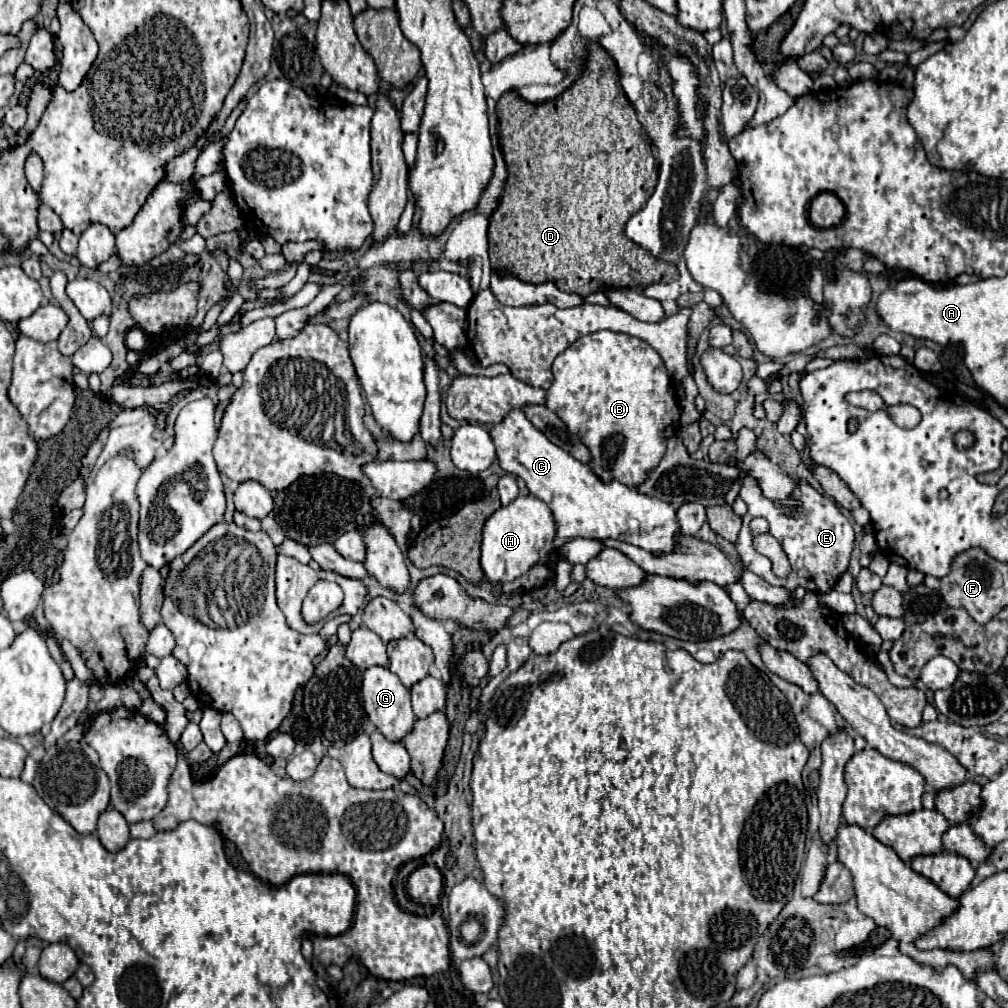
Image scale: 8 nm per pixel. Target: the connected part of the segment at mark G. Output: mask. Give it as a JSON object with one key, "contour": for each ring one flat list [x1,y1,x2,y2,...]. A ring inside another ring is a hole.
{"contour":[[373,665,371,669,363,671,363,701,365,701,365,711,369,715,369,721,389,739,389,741,401,741,415,723,415,715,411,709,411,697,409,697,409,689,399,681,399,677,395,677,395,673,391,673,387,667,381,665]]}

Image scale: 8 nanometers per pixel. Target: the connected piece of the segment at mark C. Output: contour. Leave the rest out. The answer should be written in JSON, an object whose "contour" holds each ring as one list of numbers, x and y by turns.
{"contour":[[511,409,503,421,489,429,489,435,497,447,497,461,505,473,517,475,525,481,529,493,541,499,553,513,557,521,557,541,567,541,575,537,585,539,619,539,651,553,669,553,675,533,679,533,679,523,675,511,669,503,643,493,635,493,619,481,603,483,593,471,571,457,567,451,559,449,531,421,527,421,521,409]]}

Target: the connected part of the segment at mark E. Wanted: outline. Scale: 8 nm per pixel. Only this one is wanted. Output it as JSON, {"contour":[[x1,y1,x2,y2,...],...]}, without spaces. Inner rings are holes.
{"contour":[[753,477,743,479,739,495,747,503,747,513,741,517,743,523,741,523,739,537,735,541,735,549,739,553,741,563,749,571,757,573,767,583,771,583,775,587,783,587,783,589,787,589,787,593,791,593,791,601,787,601,787,605,779,605,779,607,789,609,795,605,793,593,797,587,805,587,807,591,813,591,813,593,831,591,849,565,849,555,853,551,853,541,855,541,853,527,849,525,849,519,841,513,839,505,835,505,835,501,831,501,829,497,821,495,815,487,811,487,803,479,793,481,793,493,791,493,791,501,797,501,801,505,799,515,791,515,791,509,783,507,777,501,771,501,769,497,763,497,763,493,759,489,759,481,755,481],[755,515,763,515,769,521,769,533,778,540,790,565,793,565,789,577,785,577,785,579,775,577,775,573,771,571,771,561,753,549,753,535,749,531,749,521]]}

